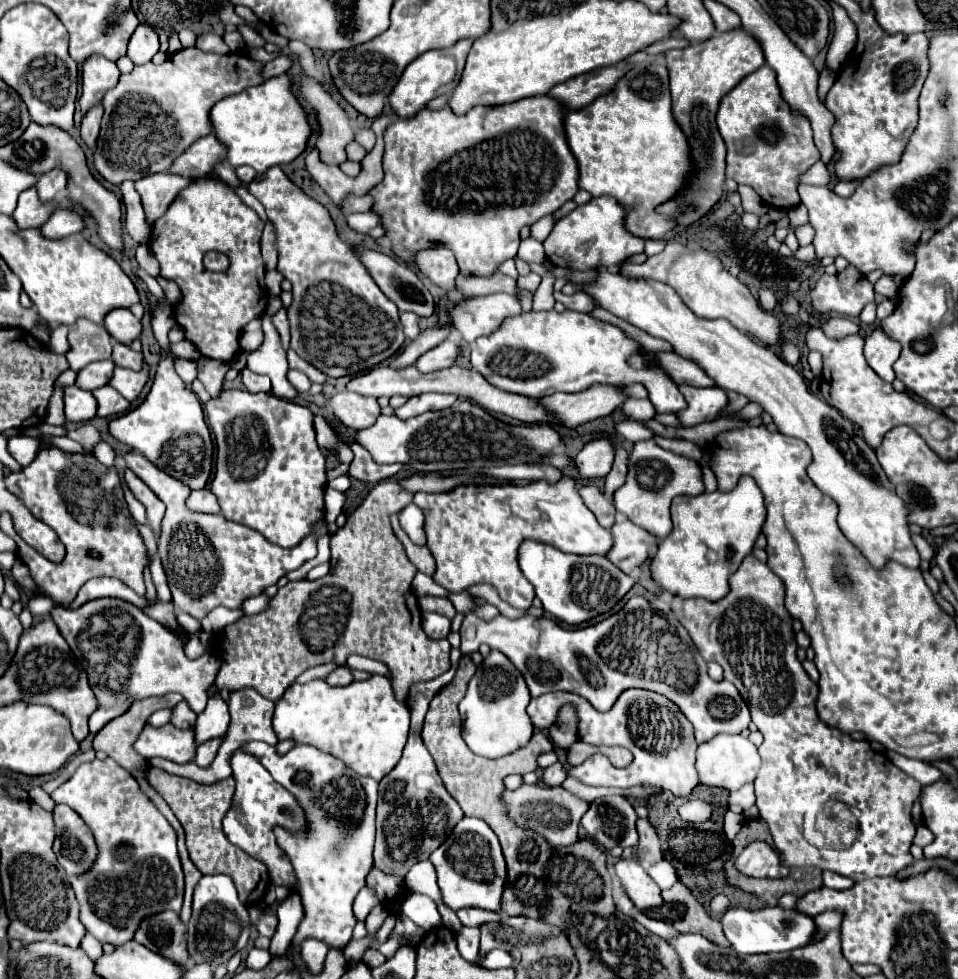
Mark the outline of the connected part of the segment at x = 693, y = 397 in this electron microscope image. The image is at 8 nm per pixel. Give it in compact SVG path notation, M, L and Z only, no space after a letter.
M683 384L679 390L687 400L687 408L677 414L683 426L695 426L707 420L717 420L719 412L727 404L727 394L721 388L695 388Z

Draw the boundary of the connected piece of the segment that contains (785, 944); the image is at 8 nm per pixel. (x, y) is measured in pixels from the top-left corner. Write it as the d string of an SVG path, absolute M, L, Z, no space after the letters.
M765 906L759 910L731 908L721 916L725 938L737 954L769 954L769 952L787 952L811 944L815 930L813 918L797 914L793 910L781 910L777 906Z

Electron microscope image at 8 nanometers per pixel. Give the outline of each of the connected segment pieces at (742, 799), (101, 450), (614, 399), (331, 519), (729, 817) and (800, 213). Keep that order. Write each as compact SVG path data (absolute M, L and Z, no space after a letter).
M749 784L749 786L743 786L741 790L737 790L735 794L731 794L728 800L729 806L733 804L738 804L743 808L743 812L745 810L749 810L753 804L755 804L755 794L753 794L753 786Z
M101 440L101 442L95 446L93 454L99 458L99 462L101 462L101 464L105 464L105 466L113 466L115 452L113 452L113 448L111 448L107 442L103 442L103 440Z
M591 386L589 390L577 394L553 394L541 398L543 406L559 416L567 426L575 428L579 424L603 418L621 408L627 400L627 390L623 386Z
M331 486L325 488L325 518L327 518L327 522L331 526L335 526L335 520L341 514L345 502L347 502L345 492L339 492L339 490L331 488Z
M731 810L725 814L725 822L723 822L723 830L725 830L725 836L729 838L729 840L733 840L735 838L735 834L741 830L741 826L743 826L743 814L733 814Z
M801 203L795 208L791 208L789 210L789 219L790 219L790 228L799 228L799 226L803 226L803 224L807 224L808 220L808 211L807 209L801 207Z

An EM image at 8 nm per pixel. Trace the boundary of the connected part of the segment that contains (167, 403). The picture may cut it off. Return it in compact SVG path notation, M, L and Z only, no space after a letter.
M166 357L159 363L155 382L145 402L139 408L113 418L109 422L109 432L119 442L147 456L163 472L187 482L191 490L207 486L213 466L213 440L199 398L177 376L172 358Z

